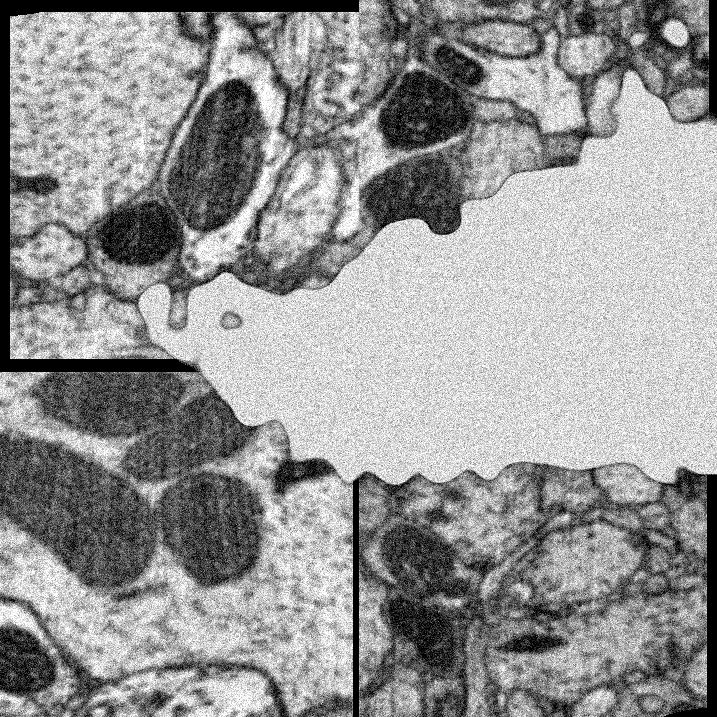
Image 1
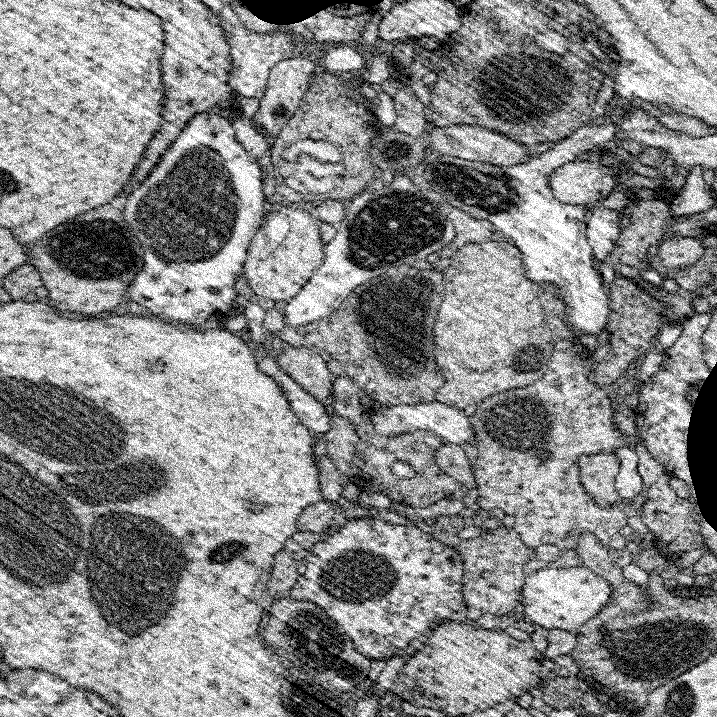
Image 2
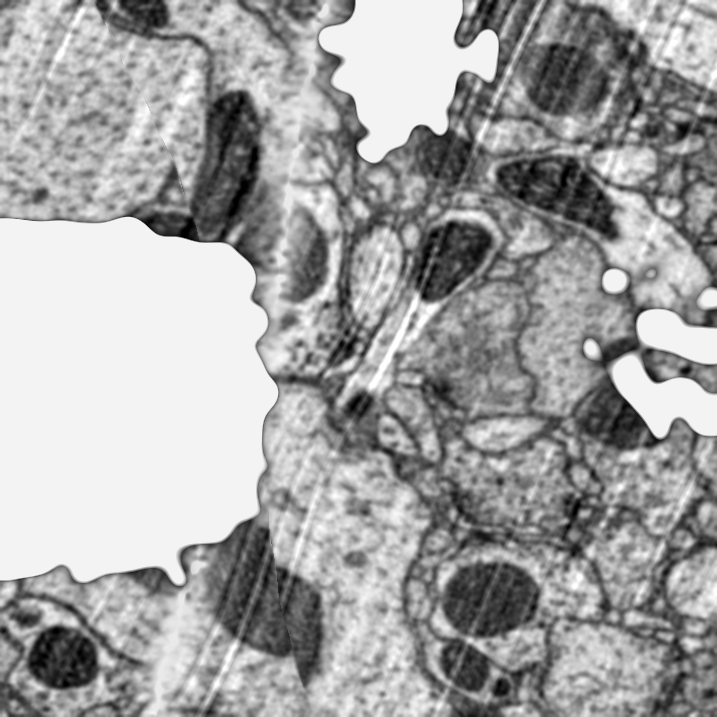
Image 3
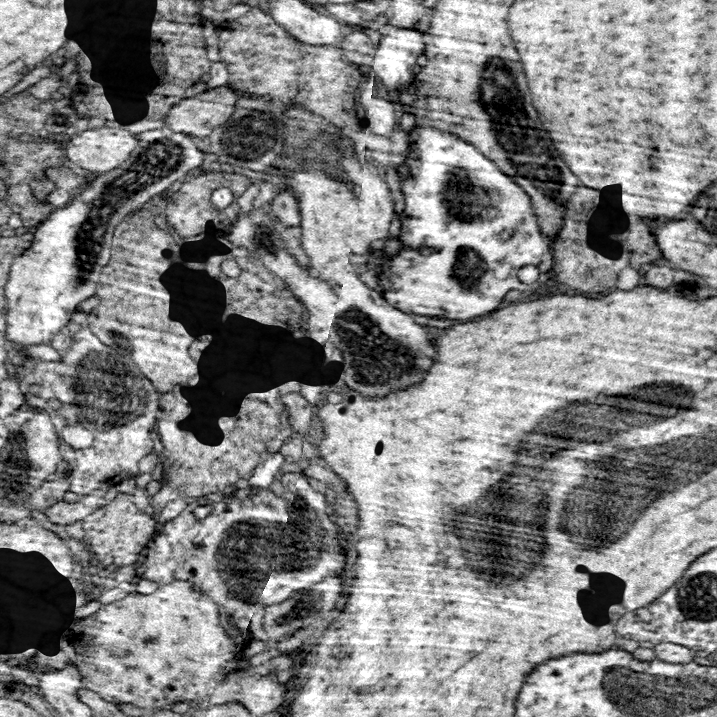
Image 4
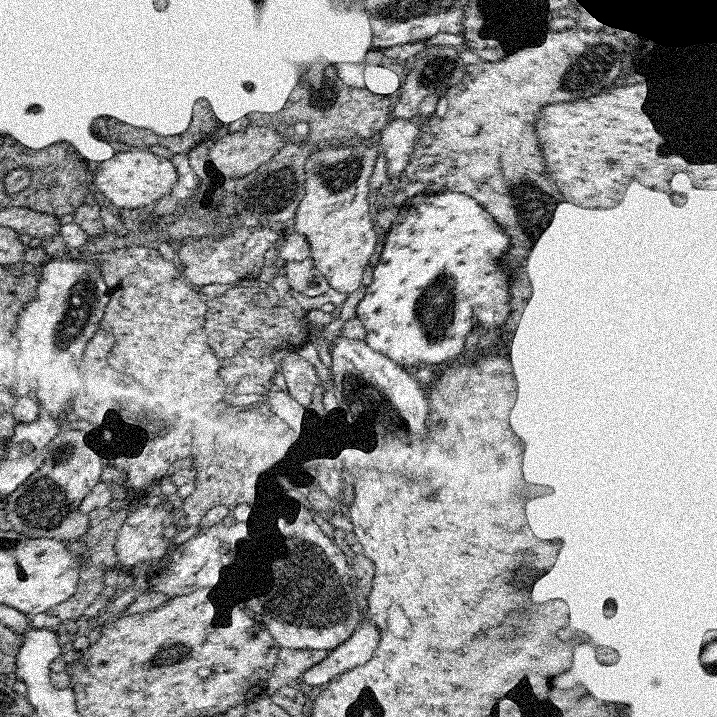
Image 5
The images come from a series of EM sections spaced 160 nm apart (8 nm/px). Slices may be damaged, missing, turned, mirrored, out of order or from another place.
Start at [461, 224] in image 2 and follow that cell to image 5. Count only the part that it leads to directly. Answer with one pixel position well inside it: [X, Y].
[208, 263]

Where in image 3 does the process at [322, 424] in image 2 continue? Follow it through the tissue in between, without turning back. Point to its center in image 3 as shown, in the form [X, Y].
[391, 435]

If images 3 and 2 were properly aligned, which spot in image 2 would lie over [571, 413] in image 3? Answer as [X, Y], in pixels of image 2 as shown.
[464, 412]

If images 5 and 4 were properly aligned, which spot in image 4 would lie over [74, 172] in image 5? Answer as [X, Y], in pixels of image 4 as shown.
[60, 152]

